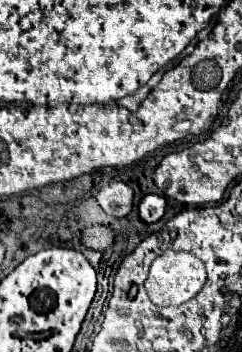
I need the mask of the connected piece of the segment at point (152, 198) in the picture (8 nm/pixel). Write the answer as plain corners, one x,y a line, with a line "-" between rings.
148,193
138,203
138,213
140,213
140,219
144,223
156,223
156,221
160,221
162,215
164,215
164,211
166,211
166,199
162,195

